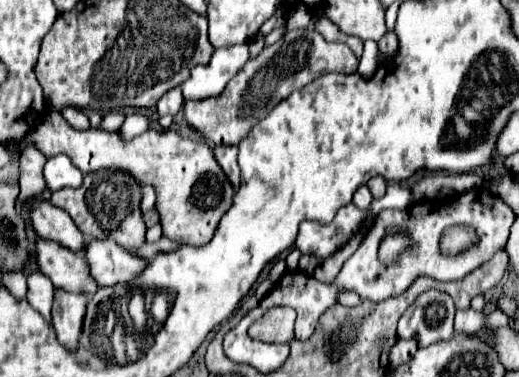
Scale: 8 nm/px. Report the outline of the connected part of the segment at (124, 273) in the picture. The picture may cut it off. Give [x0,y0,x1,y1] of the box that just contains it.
[83,240,147,286]

